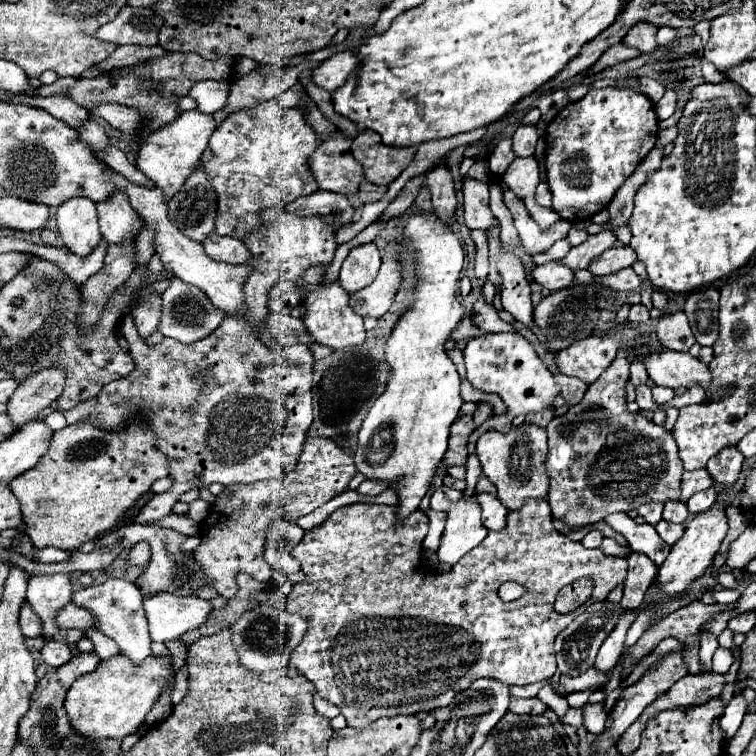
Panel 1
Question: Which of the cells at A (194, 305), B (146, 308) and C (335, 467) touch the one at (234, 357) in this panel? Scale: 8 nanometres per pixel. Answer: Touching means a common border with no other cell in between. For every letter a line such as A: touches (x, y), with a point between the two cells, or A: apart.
A: touches (197, 340)
B: touches (136, 328)
C: touches (274, 477)

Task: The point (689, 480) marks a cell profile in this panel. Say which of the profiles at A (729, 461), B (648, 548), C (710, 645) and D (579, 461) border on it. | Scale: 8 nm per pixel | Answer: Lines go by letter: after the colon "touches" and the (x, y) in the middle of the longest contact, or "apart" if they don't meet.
A: touches (709, 474)
B: apart
C: apart
D: touches (679, 484)

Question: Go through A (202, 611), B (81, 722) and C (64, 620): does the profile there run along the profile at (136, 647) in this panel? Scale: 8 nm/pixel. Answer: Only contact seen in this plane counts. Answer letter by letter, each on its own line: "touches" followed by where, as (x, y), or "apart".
A: touches (146, 620)
B: touches (133, 660)
C: touches (86, 610)

